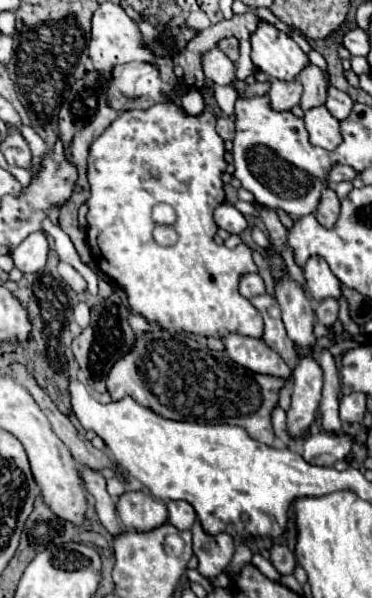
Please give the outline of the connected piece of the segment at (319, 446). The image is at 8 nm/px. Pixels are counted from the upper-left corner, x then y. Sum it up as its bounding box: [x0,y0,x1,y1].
[303,432,353,466]

